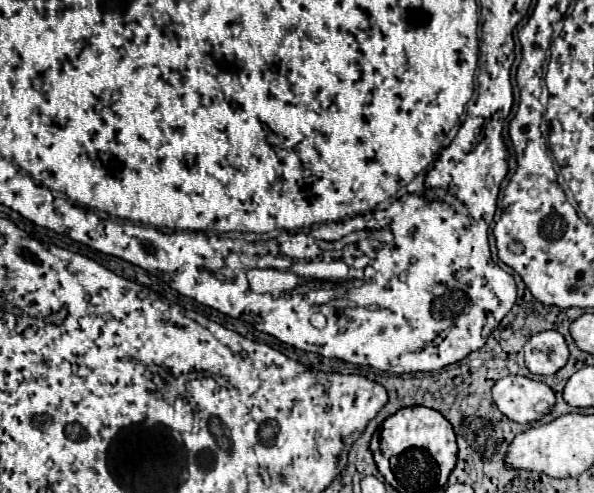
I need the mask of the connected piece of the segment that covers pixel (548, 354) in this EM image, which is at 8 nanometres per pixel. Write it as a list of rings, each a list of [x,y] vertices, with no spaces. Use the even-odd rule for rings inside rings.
[[[541,331],[525,345],[525,365],[533,375],[553,375],[567,363],[569,351],[561,333]]]

